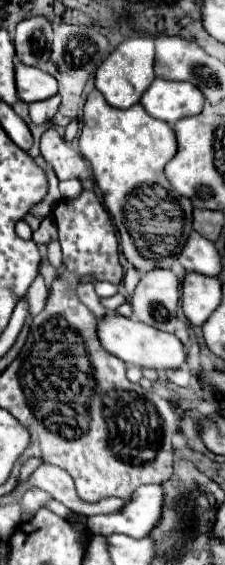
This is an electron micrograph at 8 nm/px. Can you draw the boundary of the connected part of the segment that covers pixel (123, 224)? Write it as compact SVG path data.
M93 89L83 105L83 129L79 137L79 149L81 155L89 161L93 169L93 177L101 189L103 203L109 209L119 235L121 235L121 247L127 263L135 267L139 273L147 273L153 269L171 269L171 265L177 261L189 233L193 231L193 205L187 197L173 191L171 183L167 181L163 167L165 163L177 153L177 139L175 131L169 123L163 123L143 109L143 105L133 105L129 109L113 109L107 105L103 95Z

